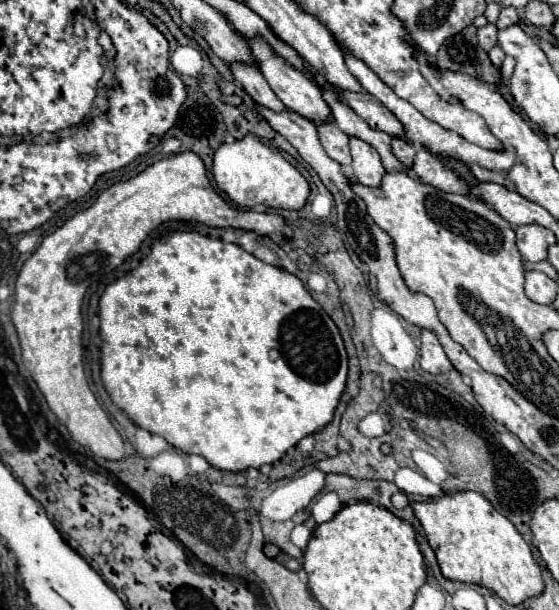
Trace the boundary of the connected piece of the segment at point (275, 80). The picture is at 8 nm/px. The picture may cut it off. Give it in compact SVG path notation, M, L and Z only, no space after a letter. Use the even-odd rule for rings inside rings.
M255 38L255 40L245 40L255 56L255 60L259 62L259 68L261 68L261 74L265 76L265 80L271 84L271 90L279 96L279 100L293 112L297 112L299 116L311 120L313 124L321 126L321 124L329 124L333 122L333 116L331 116L331 108L329 104L323 100L323 94L321 90L311 82L307 80L301 72L295 72L295 68L287 66L283 60L279 60L279 56L273 54L271 46L267 42L263 42L261 38Z

